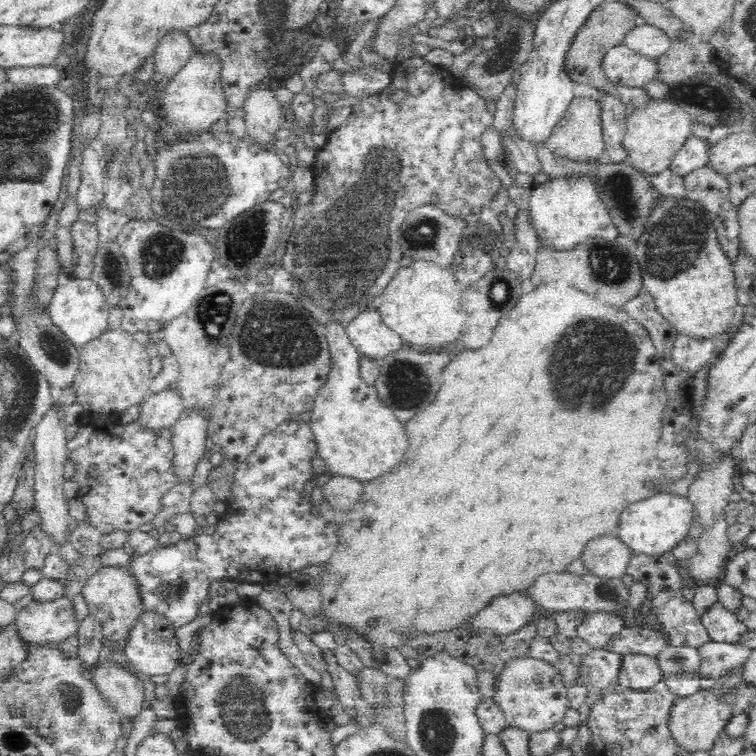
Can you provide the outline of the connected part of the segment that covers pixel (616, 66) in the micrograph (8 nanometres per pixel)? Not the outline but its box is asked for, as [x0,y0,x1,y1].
[601,44,658,87]

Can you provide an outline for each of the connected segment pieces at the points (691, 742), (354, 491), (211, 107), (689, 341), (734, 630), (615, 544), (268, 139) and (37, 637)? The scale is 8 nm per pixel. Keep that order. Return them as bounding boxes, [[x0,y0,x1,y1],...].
[[669,689,734,753],[324,476,362,510],[156,53,227,147],[670,333,716,381],[701,601,751,643],[579,534,634,578],[244,80,283,144],[15,596,79,647]]

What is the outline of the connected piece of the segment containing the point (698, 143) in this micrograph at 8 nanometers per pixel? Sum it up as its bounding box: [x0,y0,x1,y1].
[670,136,709,178]

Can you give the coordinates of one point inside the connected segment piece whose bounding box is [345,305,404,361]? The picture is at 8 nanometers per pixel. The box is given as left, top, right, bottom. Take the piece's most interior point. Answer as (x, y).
(372, 338)

